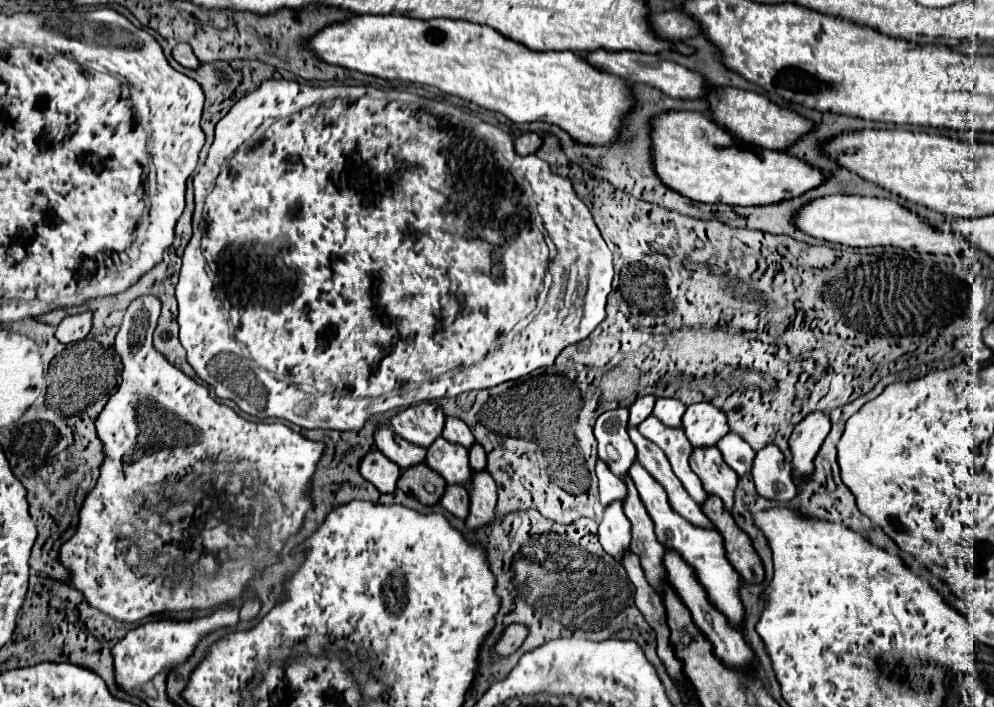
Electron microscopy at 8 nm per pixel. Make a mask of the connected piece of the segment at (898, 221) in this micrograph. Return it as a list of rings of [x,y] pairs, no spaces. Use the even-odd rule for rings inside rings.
[[[828,195],[820,199],[812,199],[804,203],[794,215],[796,229],[830,243],[840,243],[848,247],[876,247],[890,245],[906,251],[920,253],[962,253],[970,247],[962,237],[954,237],[952,233],[934,231],[926,221],[906,211],[892,199],[876,199],[876,197],[858,197],[858,195]]]

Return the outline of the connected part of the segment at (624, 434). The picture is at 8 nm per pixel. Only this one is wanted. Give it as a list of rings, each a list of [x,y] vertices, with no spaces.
[[[614,409],[614,411],[606,411],[598,417],[596,427],[594,427],[594,435],[598,439],[598,457],[610,467],[610,471],[624,479],[624,475],[628,475],[628,469],[632,467],[632,463],[636,461],[636,447],[630,441],[628,435],[628,409]]]

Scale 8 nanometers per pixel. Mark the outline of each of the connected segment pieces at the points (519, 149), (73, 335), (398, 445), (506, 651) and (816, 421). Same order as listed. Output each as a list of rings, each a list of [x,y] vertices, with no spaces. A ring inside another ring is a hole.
[[[522,133],[522,135],[514,141],[516,153],[520,153],[520,155],[530,155],[530,153],[534,153],[534,151],[540,147],[540,143],[542,143],[542,139],[540,139],[536,133]]]
[[[82,313],[82,315],[74,315],[74,317],[66,317],[60,327],[56,329],[56,339],[64,345],[72,345],[82,341],[92,327],[92,315],[90,313]]]
[[[390,425],[380,427],[376,431],[376,447],[390,459],[394,461],[400,471],[406,471],[408,467],[414,467],[418,463],[422,463],[426,459],[426,449],[424,447],[416,447],[404,439],[400,439]]]
[[[508,625],[506,629],[504,629],[504,633],[500,635],[500,639],[496,641],[496,653],[498,655],[512,655],[520,645],[522,645],[522,641],[526,639],[526,627],[522,627],[522,625]]]
[[[816,411],[802,419],[790,437],[790,451],[792,451],[792,467],[794,479],[808,481],[814,471],[814,459],[830,431],[828,415]]]

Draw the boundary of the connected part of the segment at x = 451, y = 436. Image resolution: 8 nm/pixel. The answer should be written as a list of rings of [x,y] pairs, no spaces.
[[[448,417],[446,419],[446,425],[444,425],[444,431],[442,431],[442,437],[448,439],[450,443],[456,443],[456,445],[462,445],[466,449],[472,447],[474,443],[474,437],[468,429],[468,425],[456,417]]]

